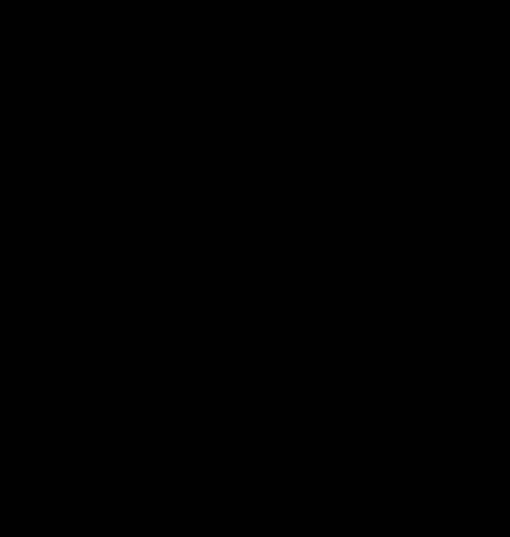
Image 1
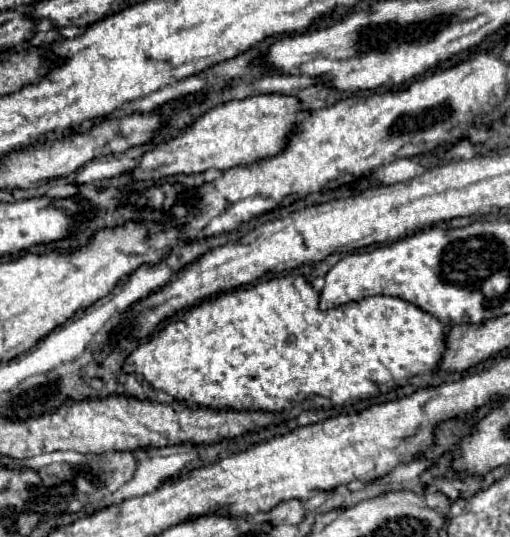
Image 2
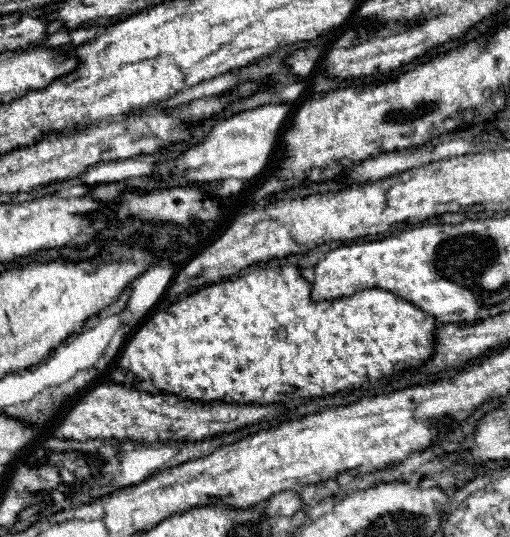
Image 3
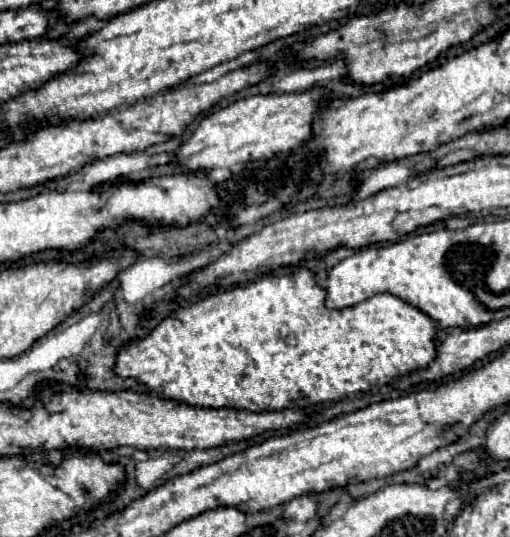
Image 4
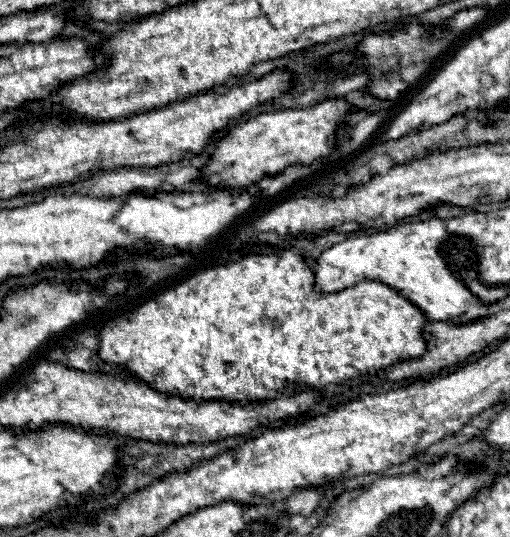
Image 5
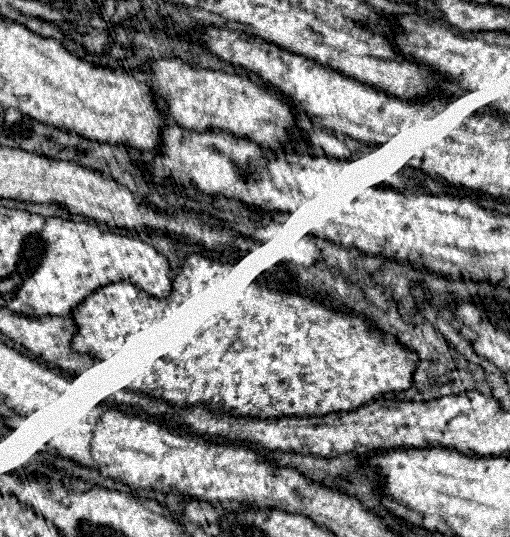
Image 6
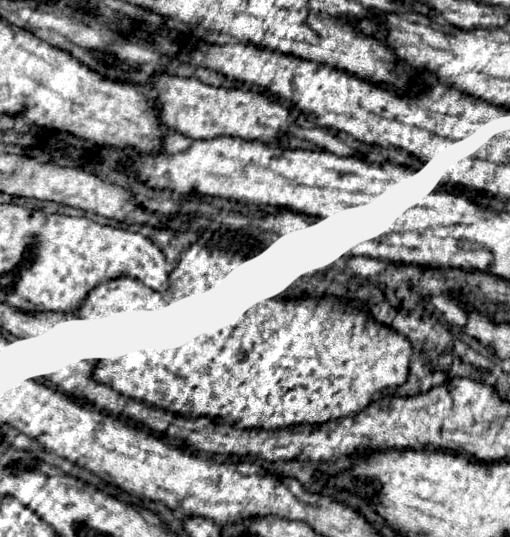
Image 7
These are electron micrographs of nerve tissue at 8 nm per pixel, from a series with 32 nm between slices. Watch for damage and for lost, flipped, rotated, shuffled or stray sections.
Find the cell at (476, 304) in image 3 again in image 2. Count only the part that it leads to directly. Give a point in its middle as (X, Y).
(464, 276)

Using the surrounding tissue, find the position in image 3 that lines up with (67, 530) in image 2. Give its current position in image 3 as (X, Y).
(50, 519)

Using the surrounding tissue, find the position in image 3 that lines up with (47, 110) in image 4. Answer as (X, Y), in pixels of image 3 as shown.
(52, 113)

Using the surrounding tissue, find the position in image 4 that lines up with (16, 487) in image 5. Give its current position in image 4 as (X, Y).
(30, 504)

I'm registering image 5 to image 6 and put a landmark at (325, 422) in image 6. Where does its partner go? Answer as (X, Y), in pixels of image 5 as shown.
(183, 407)

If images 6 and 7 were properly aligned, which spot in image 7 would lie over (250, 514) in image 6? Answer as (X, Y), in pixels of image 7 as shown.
(254, 527)

